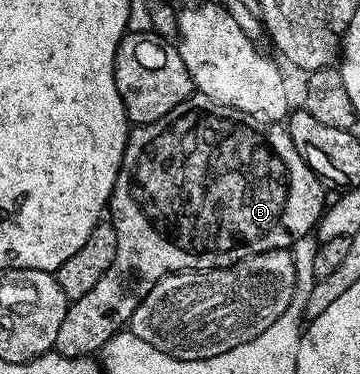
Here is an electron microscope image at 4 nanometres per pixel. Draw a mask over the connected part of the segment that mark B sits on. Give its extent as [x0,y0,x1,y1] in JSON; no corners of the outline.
[54,94,325,358]

